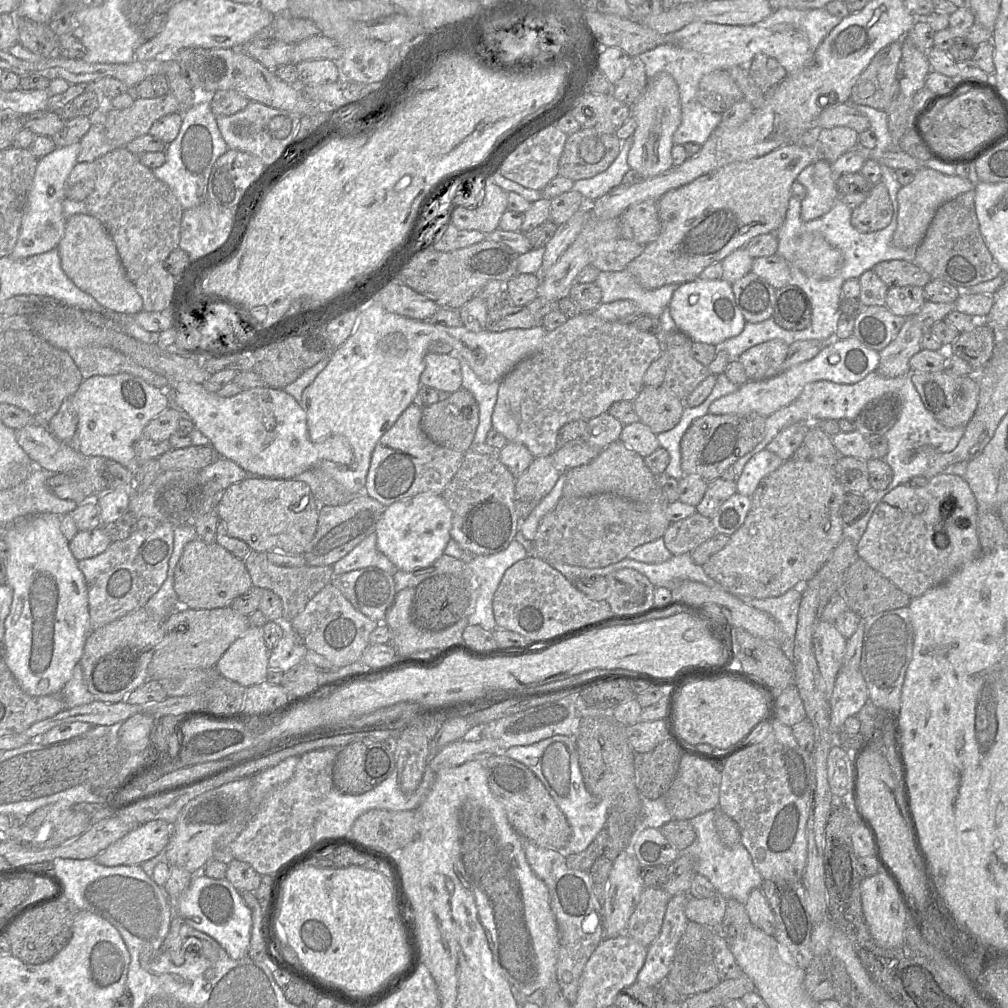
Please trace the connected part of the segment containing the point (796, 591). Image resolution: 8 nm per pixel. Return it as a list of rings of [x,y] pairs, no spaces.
[[[801,586],[793,587],[777,597],[756,599],[738,597],[752,607],[769,614],[782,632],[781,650],[794,664],[794,640],[798,619],[798,611],[802,598]]]

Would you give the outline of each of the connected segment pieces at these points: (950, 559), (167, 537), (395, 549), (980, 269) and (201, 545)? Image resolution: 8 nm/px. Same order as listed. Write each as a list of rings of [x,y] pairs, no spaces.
[[[938,474],[929,479],[925,486],[909,486],[907,484],[901,484],[887,493],[874,509],[868,521],[865,532],[863,533],[859,542],[856,544],[856,552],[858,557],[862,558],[870,567],[889,579],[899,589],[913,599],[920,597],[930,589],[943,584],[961,567],[974,560],[980,554],[981,544],[977,530],[977,523],[978,504],[967,481],[958,475]]]
[[[160,523],[153,532],[135,531],[124,540],[111,542],[103,553],[78,561],[88,589],[91,631],[144,607],[160,589],[168,574],[175,528]]]
[[[420,493],[386,507],[377,523],[377,548],[399,571],[415,571],[433,564],[451,539],[452,512],[441,493]]]
[[[974,190],[960,194],[937,209],[912,263],[927,272],[931,279],[948,282],[958,289],[973,287],[1003,273],[982,237]]]
[[[196,538],[184,548],[174,572],[174,590],[178,604],[190,609],[227,607],[251,588],[252,581],[244,561],[214,542]]]

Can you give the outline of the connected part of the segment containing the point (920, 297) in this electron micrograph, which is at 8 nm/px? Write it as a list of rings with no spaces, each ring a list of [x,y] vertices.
[[[891,287],[887,291],[885,306],[893,314],[908,319],[915,316],[925,302],[922,287]]]

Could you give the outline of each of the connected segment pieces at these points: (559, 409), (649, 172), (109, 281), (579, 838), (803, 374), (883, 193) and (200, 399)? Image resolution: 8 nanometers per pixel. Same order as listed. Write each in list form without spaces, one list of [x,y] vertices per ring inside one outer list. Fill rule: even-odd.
[[[582,311],[578,315],[568,318],[561,326],[553,330],[548,330],[544,335],[542,344],[539,349],[532,355],[521,360],[500,380],[497,400],[492,414],[492,428],[502,433],[509,442],[524,444],[534,455],[534,457],[551,455],[558,448],[559,430],[566,423],[574,420],[588,421],[591,418],[594,418],[601,413],[608,411],[610,406],[617,401],[633,401],[644,386],[643,377],[648,367],[661,354],[662,349],[660,347],[658,337],[655,333],[640,330],[632,323],[604,320],[595,316],[591,312]]]
[[[660,72],[651,80],[641,97],[630,107],[631,117],[637,123],[631,136],[631,147],[628,153],[628,165],[636,170],[642,178],[662,174],[673,167],[671,149],[672,136],[681,121],[681,106],[678,86],[667,72]]]
[[[89,214],[68,217],[65,234],[56,249],[66,275],[104,308],[128,315],[142,311],[143,300],[127,277],[117,247],[99,219]]]
[[[556,735],[528,746],[513,746],[502,753],[531,770],[565,815],[571,828],[571,836],[567,845],[559,851],[565,856],[583,852],[603,828],[609,813],[609,802],[587,790],[579,765],[575,738]]]
[[[853,335],[846,339],[834,338],[826,342],[812,359],[768,379],[749,380],[735,392],[715,400],[709,407],[709,413],[724,415],[755,412],[761,416],[769,417],[775,411],[796,400],[807,384],[821,380],[837,384],[854,384],[875,372],[879,366],[879,360],[879,352],[866,347]]]
[[[884,183],[873,186],[865,201],[852,210],[851,224],[860,232],[870,233],[886,228],[892,219],[893,205]]]
[[[169,380],[169,397],[170,406],[174,404],[189,416],[194,427],[207,437],[218,457],[237,463],[252,475],[273,479],[292,479],[312,469],[323,460],[342,464],[350,464],[353,461],[352,447],[342,435],[332,436],[323,442],[311,441],[305,411],[283,389],[259,387],[243,390],[232,397],[220,397],[206,390],[203,384]]]

